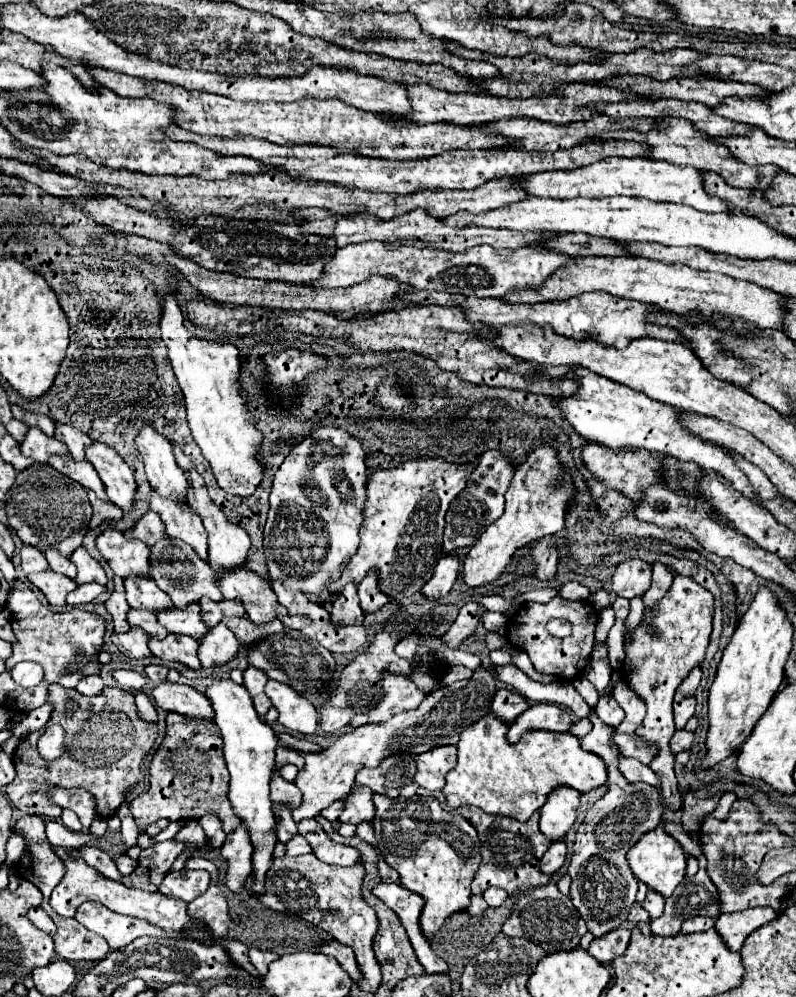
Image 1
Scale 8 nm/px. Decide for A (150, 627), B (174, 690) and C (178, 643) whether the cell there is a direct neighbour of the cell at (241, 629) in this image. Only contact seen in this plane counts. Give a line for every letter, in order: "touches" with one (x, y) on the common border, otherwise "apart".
A: apart
B: apart
C: apart

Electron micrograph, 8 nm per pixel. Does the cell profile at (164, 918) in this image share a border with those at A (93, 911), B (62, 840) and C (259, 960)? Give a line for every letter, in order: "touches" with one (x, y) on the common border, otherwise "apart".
A: touches (123, 914)
B: touches (66, 848)
C: touches (253, 965)

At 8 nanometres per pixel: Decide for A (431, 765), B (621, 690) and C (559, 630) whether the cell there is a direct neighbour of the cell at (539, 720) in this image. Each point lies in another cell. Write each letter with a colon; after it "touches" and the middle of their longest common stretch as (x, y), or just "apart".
A: apart
B: apart
C: apart

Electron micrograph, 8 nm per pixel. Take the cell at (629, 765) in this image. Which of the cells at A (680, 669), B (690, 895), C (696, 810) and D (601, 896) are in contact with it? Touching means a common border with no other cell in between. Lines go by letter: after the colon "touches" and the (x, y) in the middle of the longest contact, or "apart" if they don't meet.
A: touches (654, 773)
B: apart
C: apart
D: touches (631, 781)

